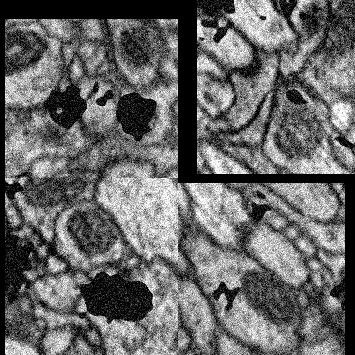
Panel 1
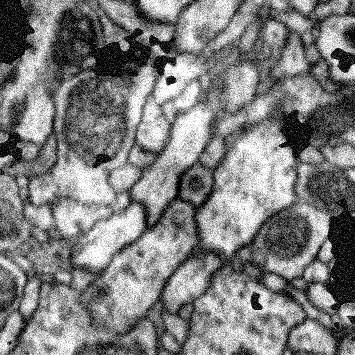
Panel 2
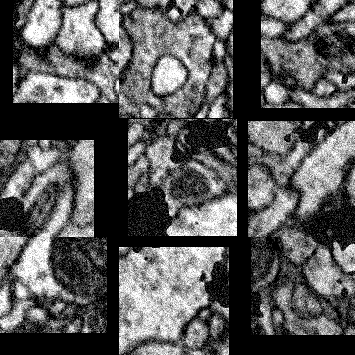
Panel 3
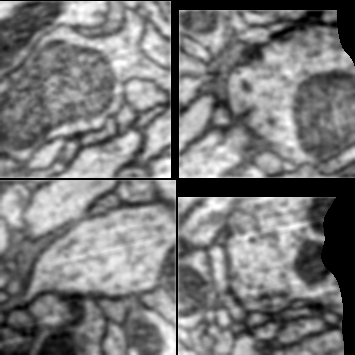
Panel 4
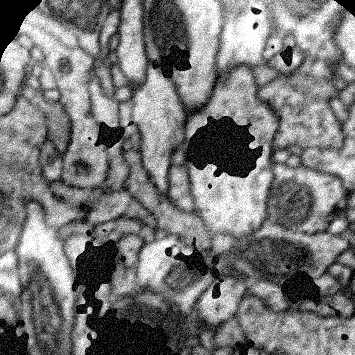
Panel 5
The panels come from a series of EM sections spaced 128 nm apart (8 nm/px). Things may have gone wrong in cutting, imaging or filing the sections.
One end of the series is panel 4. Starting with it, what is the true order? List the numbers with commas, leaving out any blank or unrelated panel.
4, 2, 1, 5, 3

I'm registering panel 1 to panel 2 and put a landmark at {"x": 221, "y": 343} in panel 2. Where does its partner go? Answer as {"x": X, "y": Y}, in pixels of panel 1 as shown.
{"x": 158, "y": 337}

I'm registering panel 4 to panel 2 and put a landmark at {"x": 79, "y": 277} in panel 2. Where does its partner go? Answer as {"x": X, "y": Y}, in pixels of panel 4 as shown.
{"x": 242, "y": 78}

